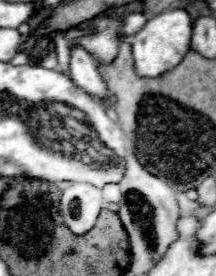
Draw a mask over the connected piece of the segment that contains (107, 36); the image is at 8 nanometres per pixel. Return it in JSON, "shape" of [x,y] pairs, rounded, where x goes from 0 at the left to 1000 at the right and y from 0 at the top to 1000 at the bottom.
{"shape":[[[449,58],[431,65],[431,101],[449,123],[329,145],[329,159],[384,167],[440,225],[514,225],[542,196],[551,116],[560,116],[560,65],[532,58]]]}

